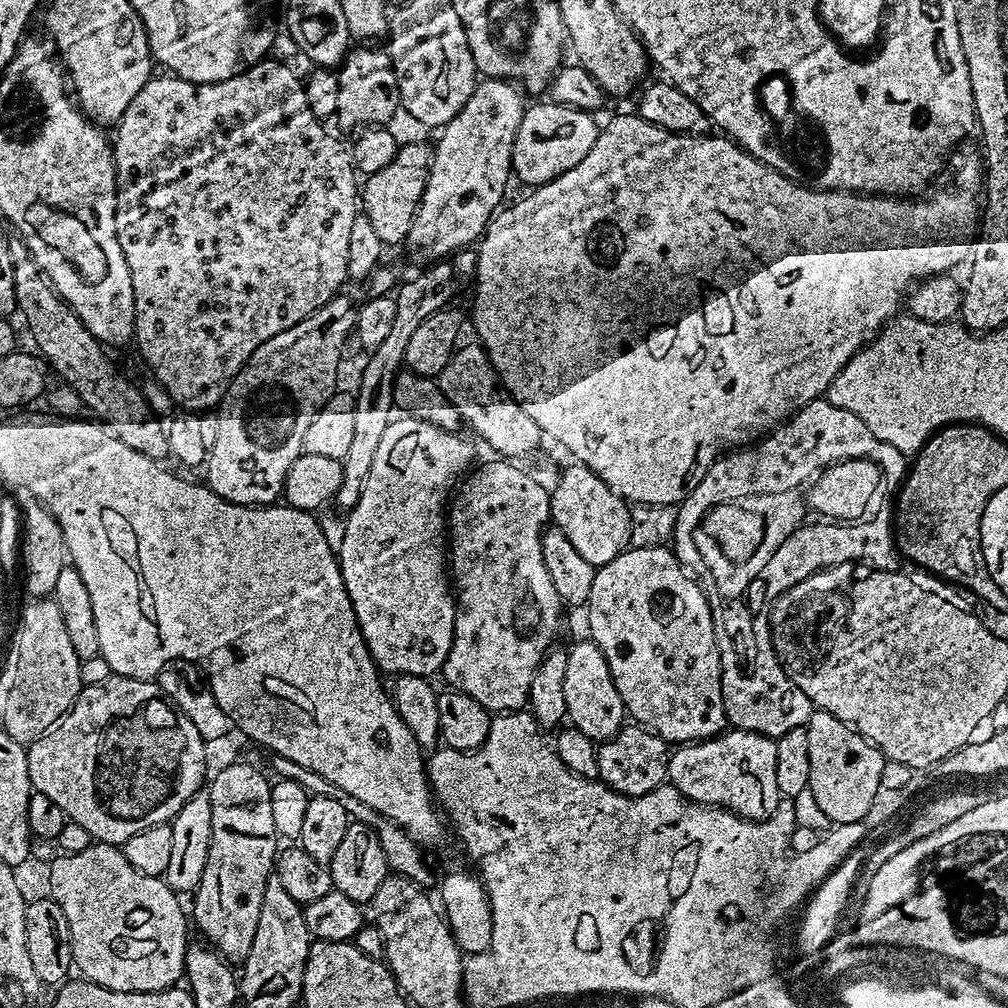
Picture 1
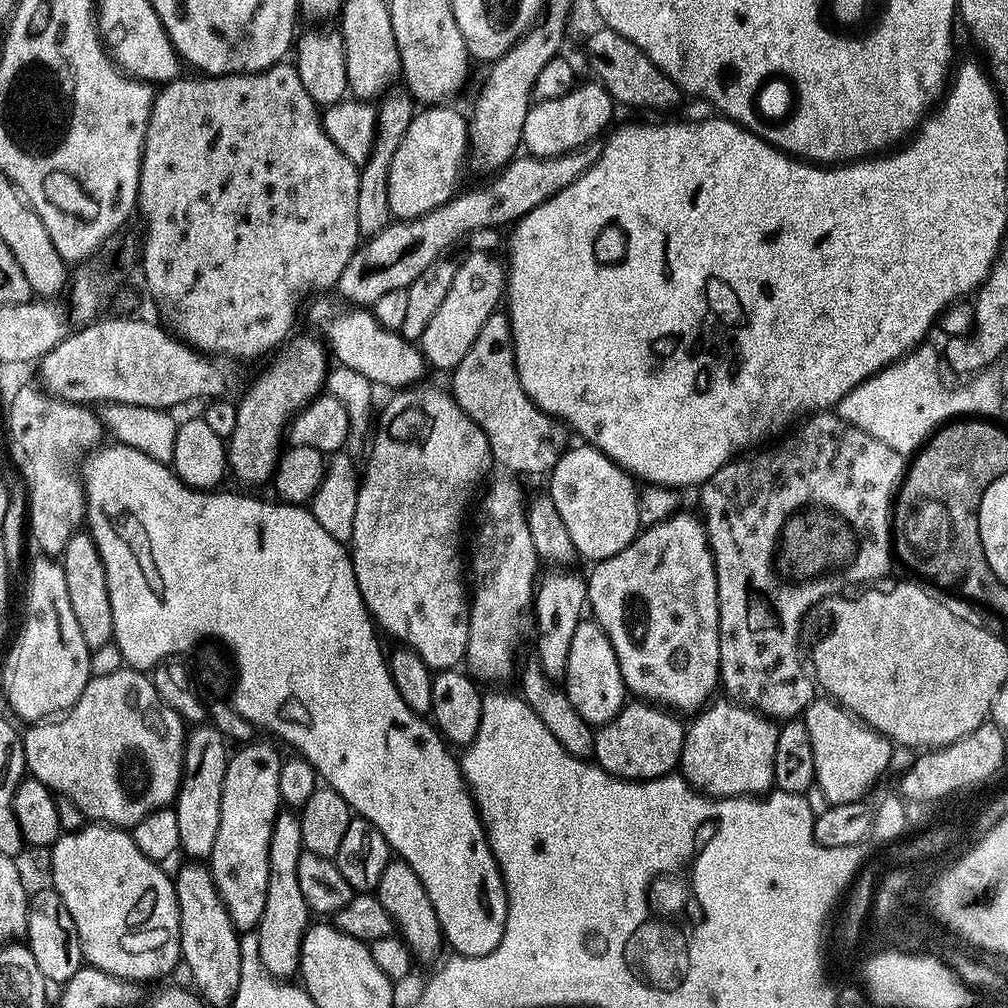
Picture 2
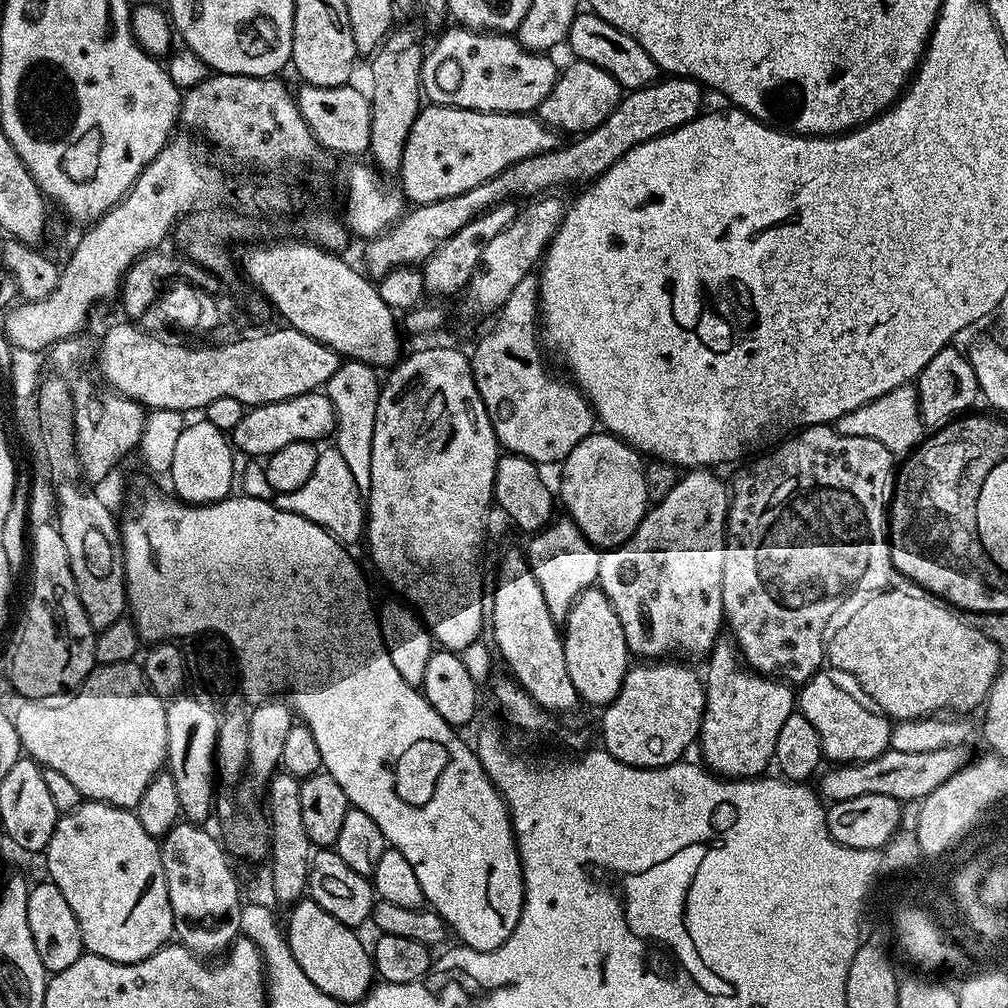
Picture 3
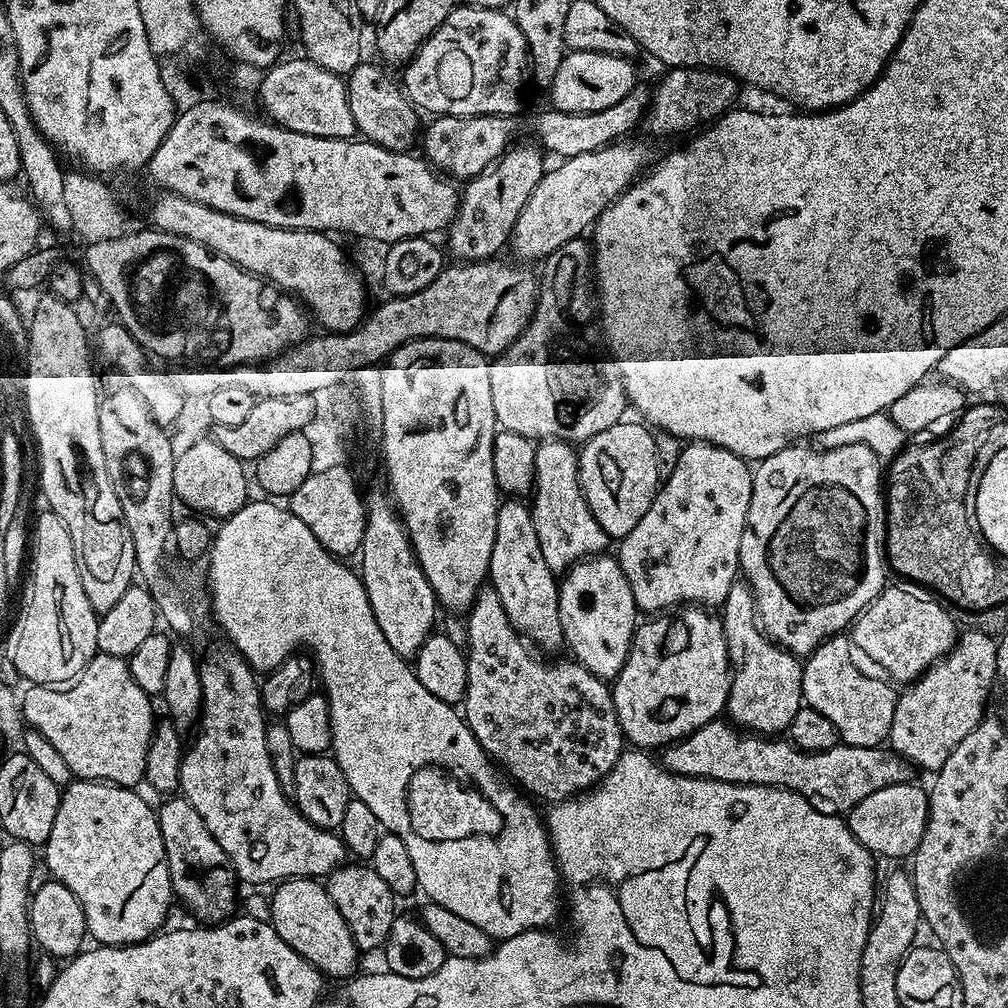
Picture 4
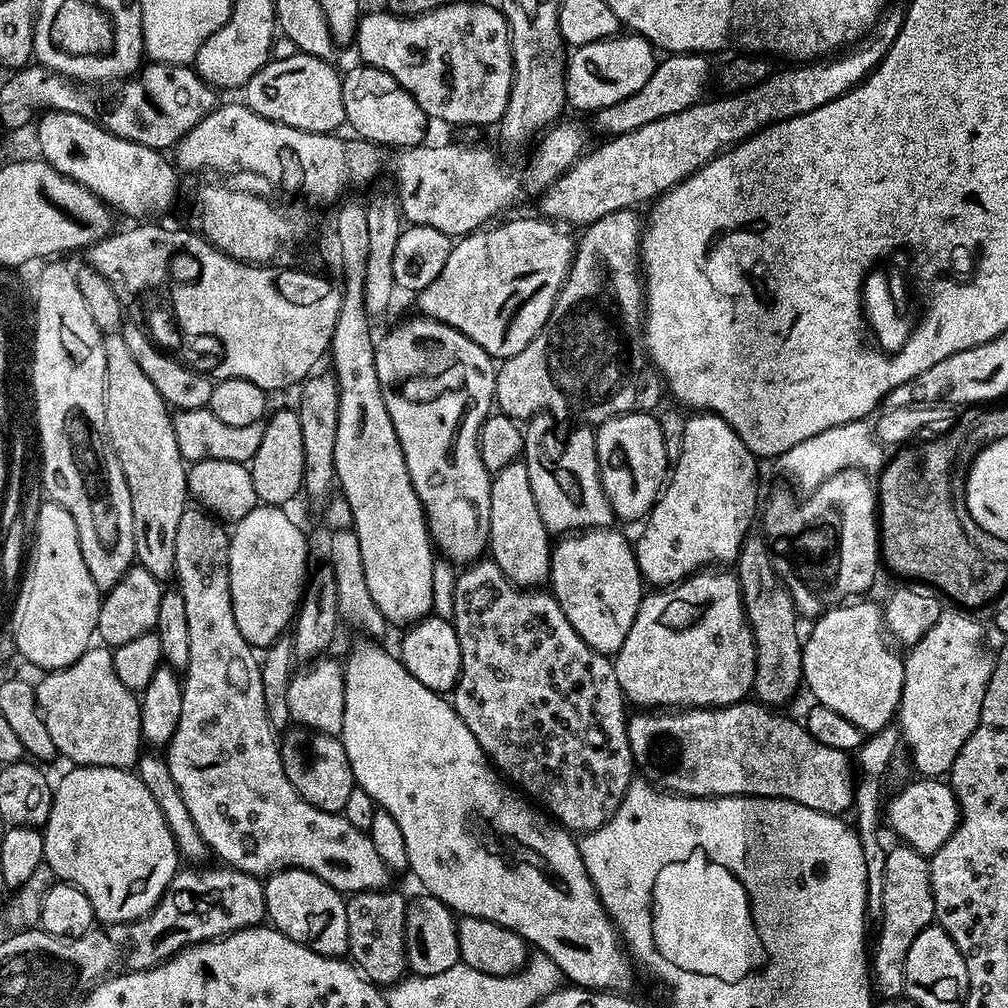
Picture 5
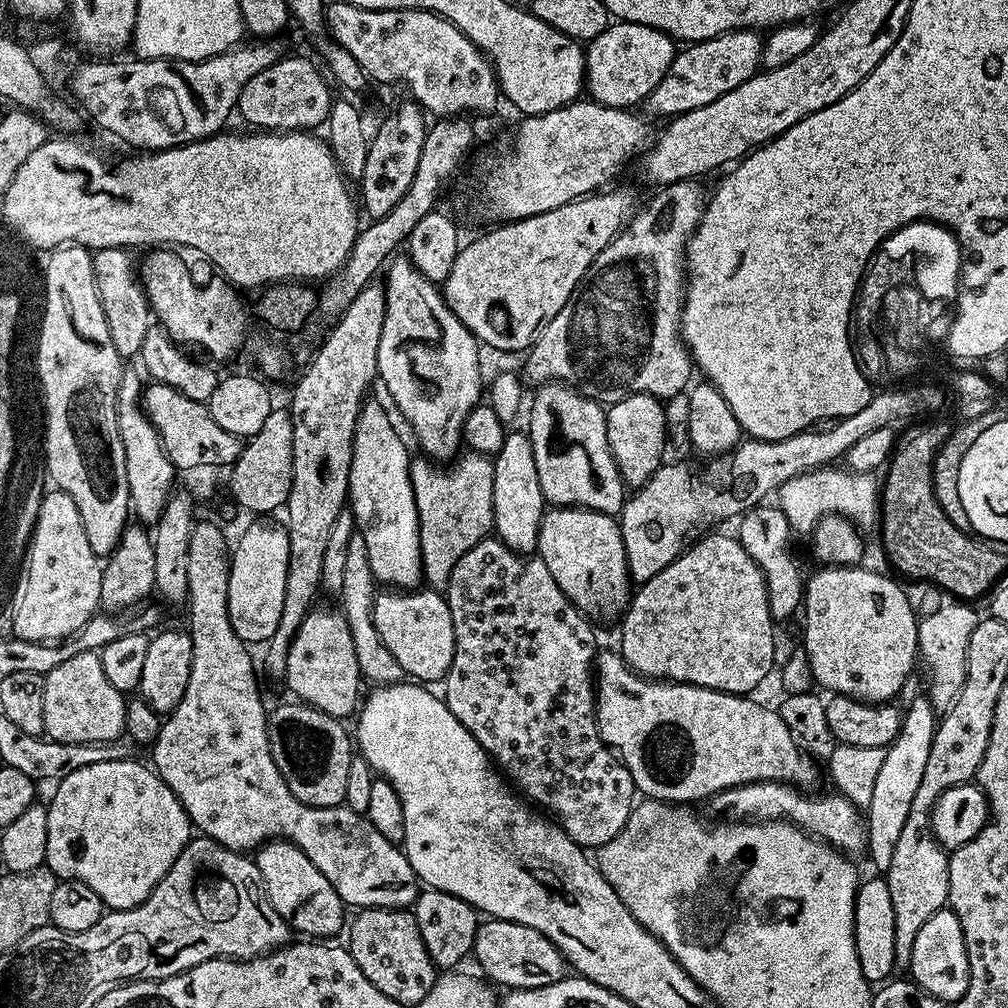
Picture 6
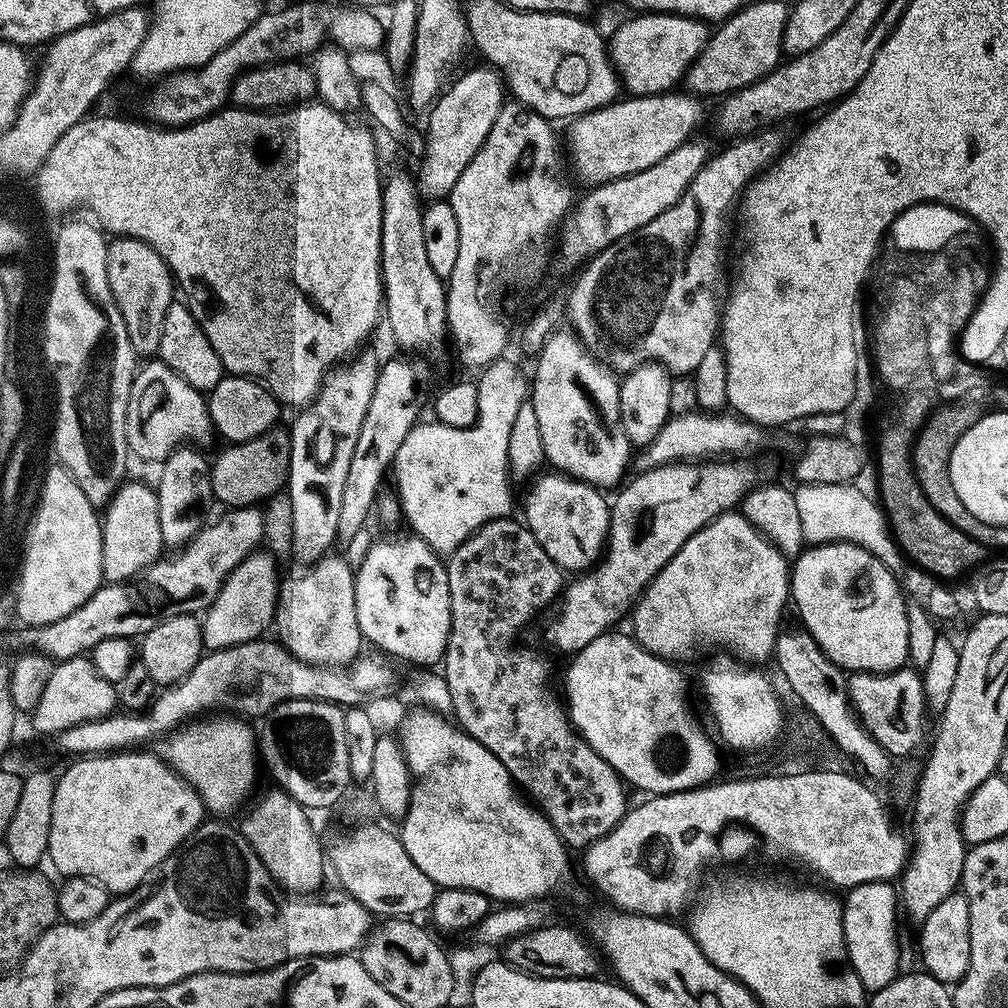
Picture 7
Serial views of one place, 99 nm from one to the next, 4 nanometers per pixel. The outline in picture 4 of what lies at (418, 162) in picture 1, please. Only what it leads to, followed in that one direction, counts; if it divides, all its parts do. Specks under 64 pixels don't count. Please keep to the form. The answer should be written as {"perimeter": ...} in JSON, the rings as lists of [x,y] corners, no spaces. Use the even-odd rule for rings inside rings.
{"perimeter":[[[637,82],[622,98],[622,102],[614,102],[607,110],[594,110],[590,114],[574,114],[573,112],[557,112],[547,110],[536,120],[536,136],[539,147],[545,153],[553,152],[556,158],[567,158],[578,154],[590,154],[594,150],[604,148],[607,144],[617,143],[632,132],[643,121],[644,114],[648,110],[650,99],[649,85]],[[436,116],[433,121],[428,133],[422,136],[423,155],[433,168],[460,182],[482,174],[490,162],[508,149],[513,143],[517,122],[510,116]]]}

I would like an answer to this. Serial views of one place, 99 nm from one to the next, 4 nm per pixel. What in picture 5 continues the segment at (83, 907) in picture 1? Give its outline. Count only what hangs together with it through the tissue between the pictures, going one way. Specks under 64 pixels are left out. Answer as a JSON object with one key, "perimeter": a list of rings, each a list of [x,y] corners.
{"perimeter":[[[72,766],[69,769],[54,784],[50,818],[42,829],[43,861],[53,868],[56,878],[72,884],[82,890],[86,898],[90,898],[90,906],[101,925],[141,920],[160,901],[182,864],[182,857],[176,850],[176,840],[170,834],[170,826],[166,826],[166,818],[158,802],[154,802],[150,790],[146,790],[146,782],[142,782],[135,771],[102,766]]]}

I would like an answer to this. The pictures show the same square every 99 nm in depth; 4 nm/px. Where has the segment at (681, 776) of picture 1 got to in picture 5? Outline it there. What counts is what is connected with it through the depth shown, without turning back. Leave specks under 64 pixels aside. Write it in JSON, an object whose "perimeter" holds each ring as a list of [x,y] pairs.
{"perimeter":[[[760,534],[749,535],[734,561],[736,578],[744,599],[744,612],[756,643],[756,673],[754,696],[765,706],[784,704],[802,688],[802,632],[796,629],[798,613],[786,586],[778,578],[772,565],[772,553]]]}

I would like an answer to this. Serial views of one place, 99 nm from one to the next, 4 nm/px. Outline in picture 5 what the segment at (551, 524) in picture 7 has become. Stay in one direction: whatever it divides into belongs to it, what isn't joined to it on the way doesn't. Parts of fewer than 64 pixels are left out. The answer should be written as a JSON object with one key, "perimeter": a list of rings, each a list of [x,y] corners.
{"perimeter":[[[612,526],[585,528],[557,539],[552,549],[550,573],[550,591],[555,596],[558,606],[562,606],[562,614],[566,614],[570,626],[578,630],[586,646],[609,658],[615,657],[622,642],[626,642],[626,634],[630,634],[630,626],[634,626],[638,606],[646,595],[646,581],[640,574],[633,541],[627,540],[622,533],[615,532],[616,530]]]}

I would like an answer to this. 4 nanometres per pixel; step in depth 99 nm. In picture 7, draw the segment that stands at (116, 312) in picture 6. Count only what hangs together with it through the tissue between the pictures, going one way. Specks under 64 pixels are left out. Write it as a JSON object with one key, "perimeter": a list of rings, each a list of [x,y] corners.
{"perimeter":[[[122,236],[109,243],[106,278],[110,282],[110,294],[122,314],[130,346],[136,351],[137,357],[155,357],[158,342],[162,342],[162,318],[166,318],[166,310],[174,303],[174,277],[168,271],[168,265],[146,242],[132,236]]]}

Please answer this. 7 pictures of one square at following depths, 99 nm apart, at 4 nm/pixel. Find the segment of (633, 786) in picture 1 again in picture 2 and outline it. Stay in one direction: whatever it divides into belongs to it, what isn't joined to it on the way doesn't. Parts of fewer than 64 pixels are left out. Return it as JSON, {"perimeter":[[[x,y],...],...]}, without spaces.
{"perimeter":[[[628,702],[610,722],[595,729],[592,756],[611,776],[623,780],[653,780],[669,775],[679,765],[684,745],[685,721],[652,702]]]}

